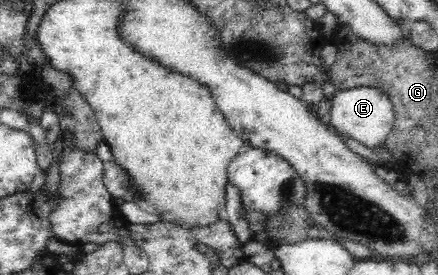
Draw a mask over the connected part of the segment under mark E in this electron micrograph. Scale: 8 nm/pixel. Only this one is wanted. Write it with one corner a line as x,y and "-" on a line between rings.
358,86
347,90
337,90
330,107
331,124
338,131
357,139
367,147
374,149
383,144
394,124
393,104
388,94
368,86

